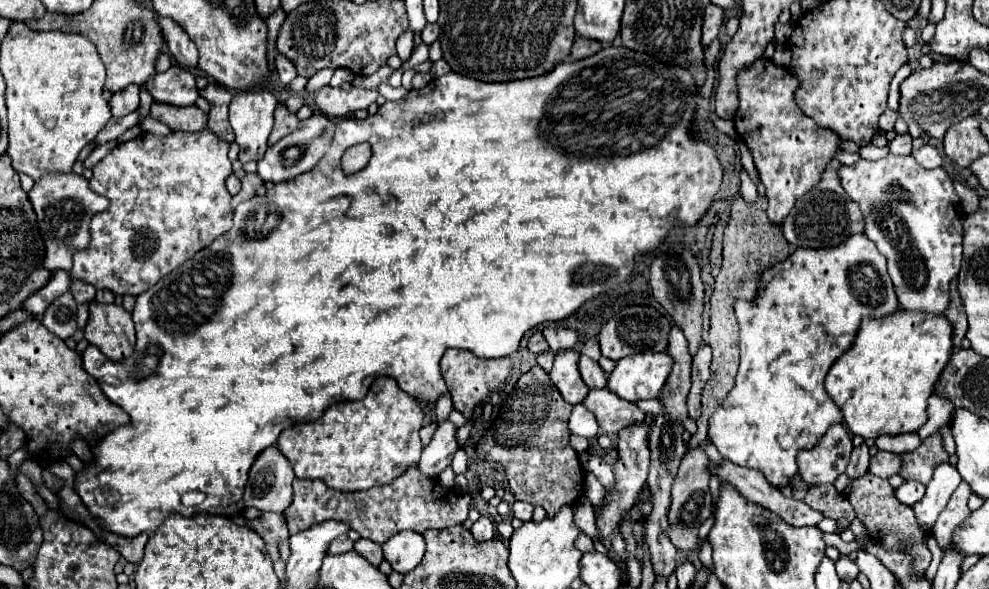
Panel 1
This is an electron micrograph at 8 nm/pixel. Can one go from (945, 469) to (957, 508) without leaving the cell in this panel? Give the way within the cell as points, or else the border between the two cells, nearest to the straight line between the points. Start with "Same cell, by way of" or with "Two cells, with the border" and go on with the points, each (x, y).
Two cells, with the border (929, 530), (933, 529), (939, 514), (945, 509), (949, 498), (951, 498), (951, 494), (964, 481)

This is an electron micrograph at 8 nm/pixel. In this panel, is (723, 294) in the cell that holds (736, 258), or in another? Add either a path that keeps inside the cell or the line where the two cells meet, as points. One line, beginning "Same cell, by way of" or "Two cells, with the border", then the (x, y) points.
Same cell, by way of (731, 277)

